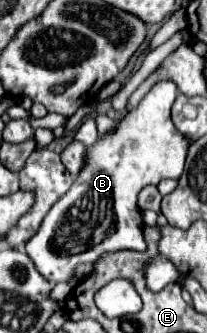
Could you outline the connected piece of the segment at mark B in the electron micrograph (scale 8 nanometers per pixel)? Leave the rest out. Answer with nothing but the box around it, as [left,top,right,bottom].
[26,81,190,283]

